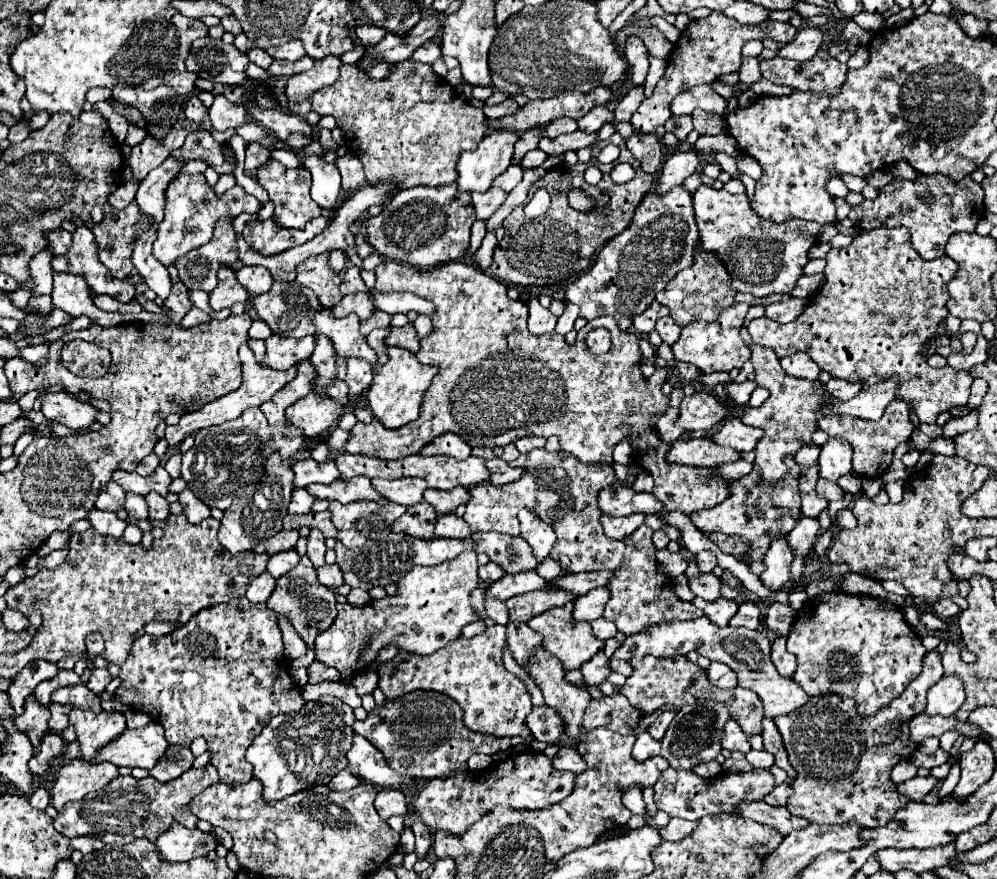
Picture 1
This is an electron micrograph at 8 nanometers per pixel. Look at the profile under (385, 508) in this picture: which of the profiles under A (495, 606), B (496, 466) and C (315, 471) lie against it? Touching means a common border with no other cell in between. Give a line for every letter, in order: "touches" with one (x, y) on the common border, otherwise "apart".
A: apart
B: apart
C: apart

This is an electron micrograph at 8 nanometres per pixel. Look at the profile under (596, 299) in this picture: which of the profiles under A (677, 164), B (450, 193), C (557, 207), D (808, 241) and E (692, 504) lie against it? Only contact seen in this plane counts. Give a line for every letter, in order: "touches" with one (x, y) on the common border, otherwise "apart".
A: touches (665, 192)
B: apart
C: touches (610, 239)
D: touches (694, 217)
E: touches (612, 318)

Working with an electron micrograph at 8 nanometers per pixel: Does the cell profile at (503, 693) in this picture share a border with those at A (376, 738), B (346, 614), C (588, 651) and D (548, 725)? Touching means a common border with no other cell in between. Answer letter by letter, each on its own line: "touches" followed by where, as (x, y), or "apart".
A: touches (463, 713)
B: touches (428, 654)
C: apart
D: touches (525, 721)

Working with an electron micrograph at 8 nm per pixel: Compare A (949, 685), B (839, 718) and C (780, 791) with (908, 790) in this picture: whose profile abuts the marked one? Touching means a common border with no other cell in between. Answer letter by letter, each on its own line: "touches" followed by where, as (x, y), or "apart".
A: apart
B: touches (900, 792)
C: apart

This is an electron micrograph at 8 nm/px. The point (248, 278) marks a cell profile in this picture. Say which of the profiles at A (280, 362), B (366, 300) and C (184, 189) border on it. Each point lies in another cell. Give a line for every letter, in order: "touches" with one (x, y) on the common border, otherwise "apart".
A: apart
B: apart
C: apart

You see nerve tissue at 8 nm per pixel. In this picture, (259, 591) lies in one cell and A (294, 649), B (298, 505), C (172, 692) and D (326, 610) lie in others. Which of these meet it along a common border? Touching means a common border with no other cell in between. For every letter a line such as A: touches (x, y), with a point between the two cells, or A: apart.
A: apart
B: apart
C: touches (253, 603)
D: touches (271, 592)

